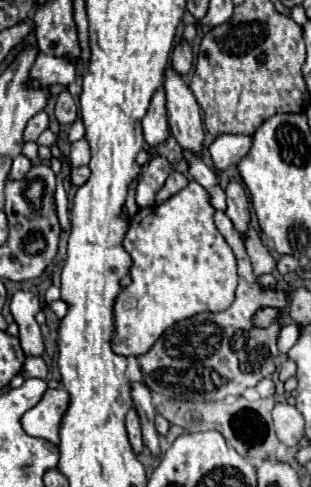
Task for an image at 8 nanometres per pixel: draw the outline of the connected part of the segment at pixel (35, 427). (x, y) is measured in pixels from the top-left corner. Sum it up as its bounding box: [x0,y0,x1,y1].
[20,387,68,445]

